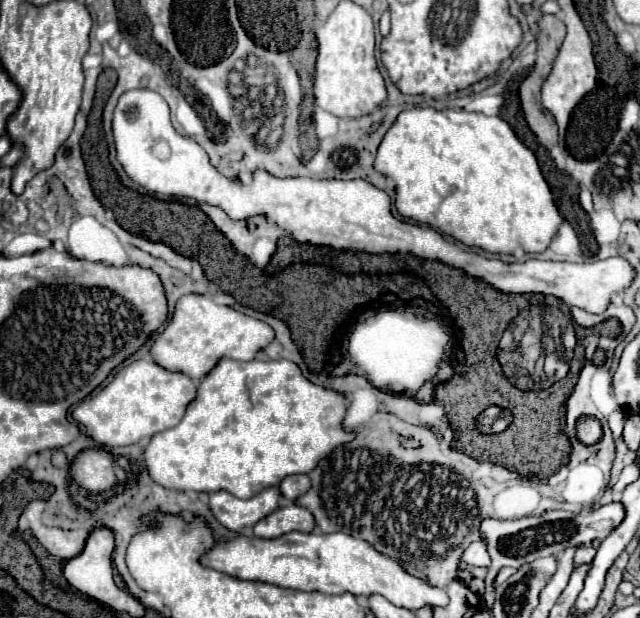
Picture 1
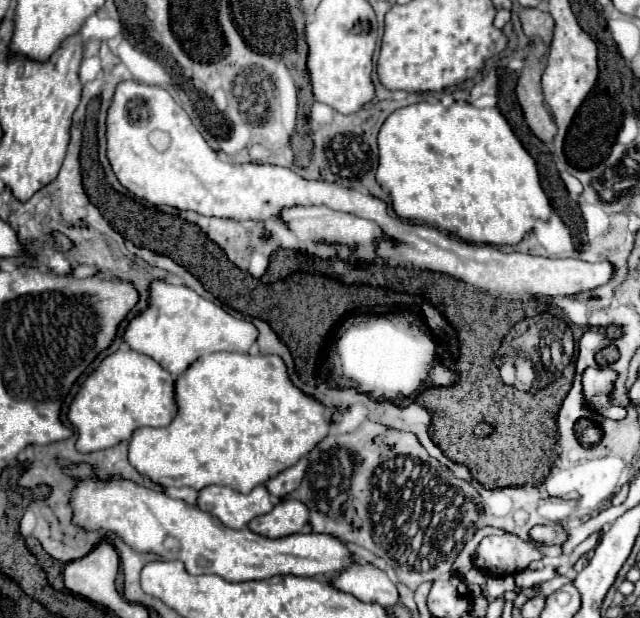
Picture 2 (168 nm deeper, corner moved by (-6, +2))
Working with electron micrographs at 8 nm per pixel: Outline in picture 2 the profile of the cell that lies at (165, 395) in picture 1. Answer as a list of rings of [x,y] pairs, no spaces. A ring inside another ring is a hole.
[[[127,347],[107,355],[85,379],[71,401],[67,419],[77,429],[77,451],[107,449],[131,437],[137,427],[163,427],[175,417],[175,379],[151,357]]]

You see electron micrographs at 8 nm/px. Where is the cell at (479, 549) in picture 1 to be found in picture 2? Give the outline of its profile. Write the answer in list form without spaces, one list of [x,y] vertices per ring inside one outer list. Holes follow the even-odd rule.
[[[505,533],[501,537],[499,535],[485,537],[475,551],[473,563],[487,575],[499,577],[523,571],[529,567],[531,561],[537,561],[541,557],[543,553],[535,545],[531,545],[531,541]]]

